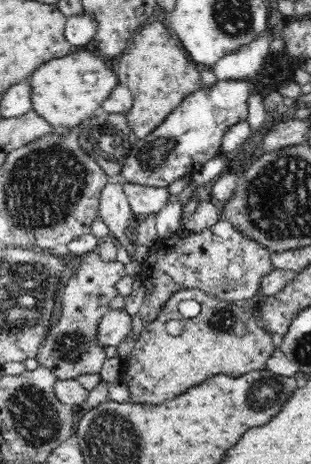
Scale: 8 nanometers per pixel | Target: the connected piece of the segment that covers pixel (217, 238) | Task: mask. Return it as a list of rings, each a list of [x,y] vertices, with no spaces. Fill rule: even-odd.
[[[221,219],[201,231],[184,230],[160,238],[148,250],[139,279],[145,290],[143,304],[137,313],[143,322],[156,318],[162,305],[181,288],[200,288],[227,301],[259,299],[260,280],[273,271],[271,250],[240,229],[234,221]]]

